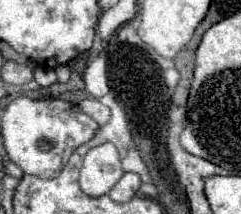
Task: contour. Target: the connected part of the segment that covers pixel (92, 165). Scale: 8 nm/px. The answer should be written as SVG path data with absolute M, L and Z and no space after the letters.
M104 142L94 146L84 156L84 166L80 170L80 188L88 196L104 196L122 178L122 162L114 144Z

